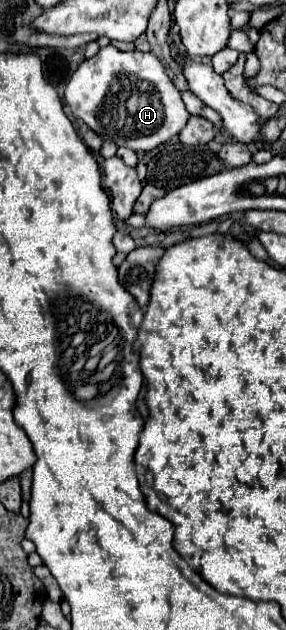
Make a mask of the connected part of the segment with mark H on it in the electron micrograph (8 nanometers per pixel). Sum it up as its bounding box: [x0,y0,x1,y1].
[65,44,189,152]

